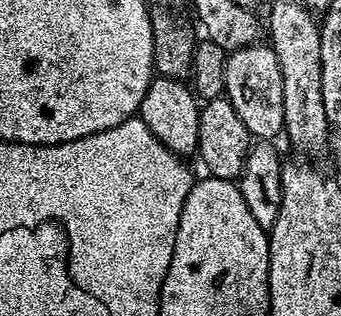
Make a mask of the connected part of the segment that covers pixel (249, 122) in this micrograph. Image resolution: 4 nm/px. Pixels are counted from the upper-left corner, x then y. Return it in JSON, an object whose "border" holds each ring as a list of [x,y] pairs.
{"border":[[[254,43],[242,49],[234,49],[226,56],[224,96],[228,97],[231,107],[235,107],[235,115],[243,119],[243,127],[247,127],[250,138],[277,139],[277,136],[282,136],[285,128],[283,75],[279,71],[279,59],[275,59],[275,51],[268,44]]]}

